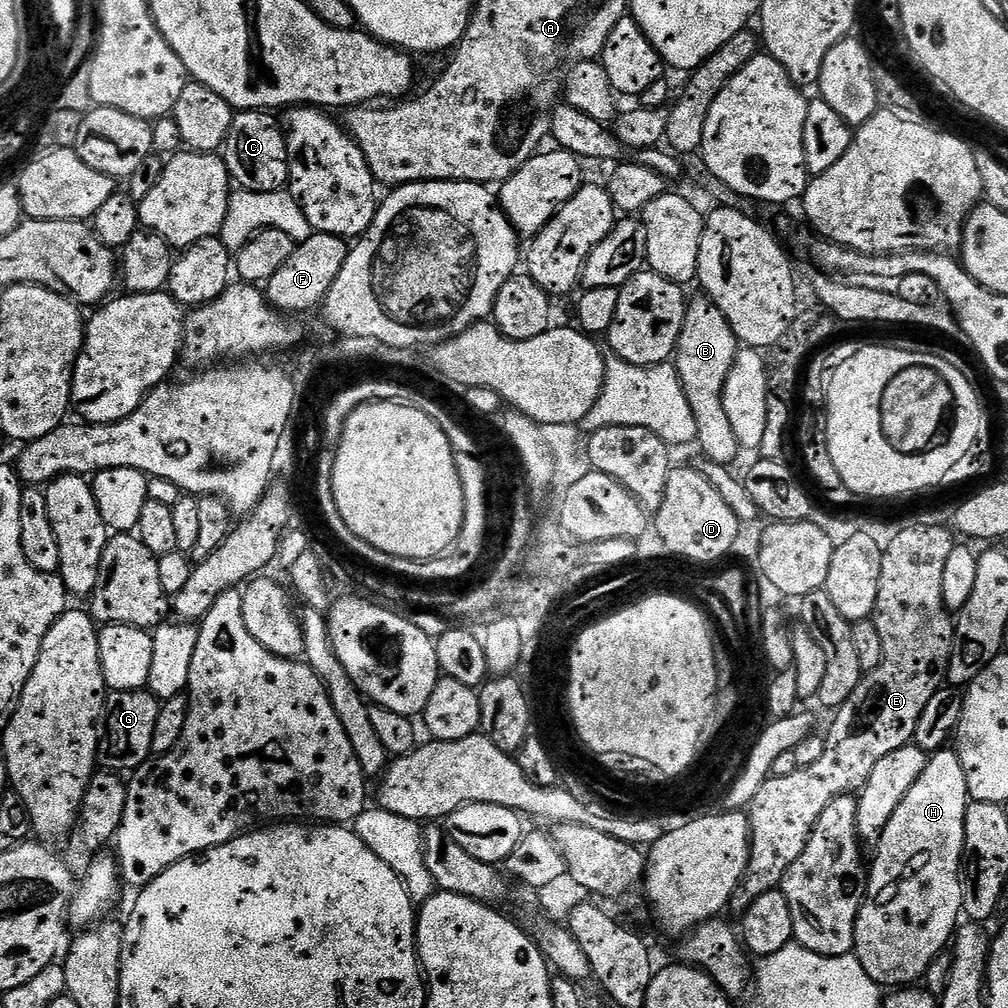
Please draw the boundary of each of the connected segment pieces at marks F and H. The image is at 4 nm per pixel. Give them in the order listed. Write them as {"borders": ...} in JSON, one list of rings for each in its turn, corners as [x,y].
{"borders":[[[[325,232],[315,233],[310,238],[299,241],[297,243],[294,254],[290,254],[290,258],[286,258],[286,263],[280,267],[278,274],[274,274],[268,279],[266,285],[266,295],[268,303],[278,312],[285,314],[296,314],[292,312],[308,312],[311,308],[319,309],[323,305],[324,298],[327,296],[330,286],[334,286],[334,278],[338,278],[338,270],[342,270],[342,266],[348,257],[349,245],[343,236],[331,236]]],[[[945,750],[929,755],[922,778],[910,786],[910,794],[898,802],[894,818],[886,822],[880,843],[875,845],[876,861],[871,861],[868,890],[864,905],[856,919],[856,947],[854,955],[862,962],[862,970],[874,978],[881,989],[895,990],[923,981],[928,968],[949,947],[962,920],[964,910],[964,823],[970,803],[966,774],[955,751]]]]}

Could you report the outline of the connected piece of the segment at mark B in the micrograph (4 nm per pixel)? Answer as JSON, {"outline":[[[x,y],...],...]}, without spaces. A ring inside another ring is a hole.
{"outline":[[[707,298],[699,299],[687,305],[682,334],[676,343],[674,365],[697,423],[695,443],[707,459],[729,466],[741,450],[724,409],[724,386],[736,361],[738,341],[722,310],[718,310],[718,306]]]}

